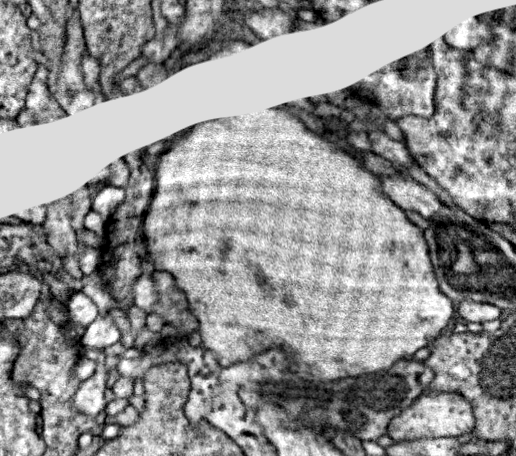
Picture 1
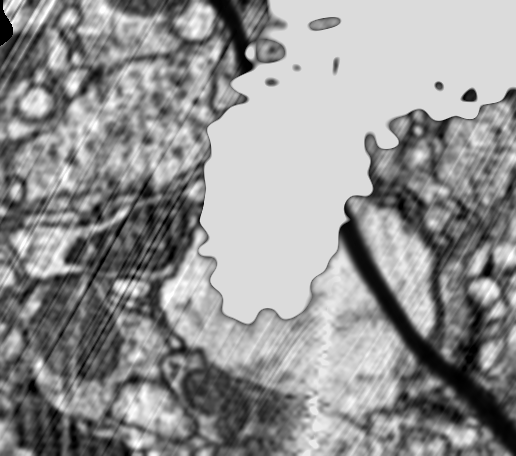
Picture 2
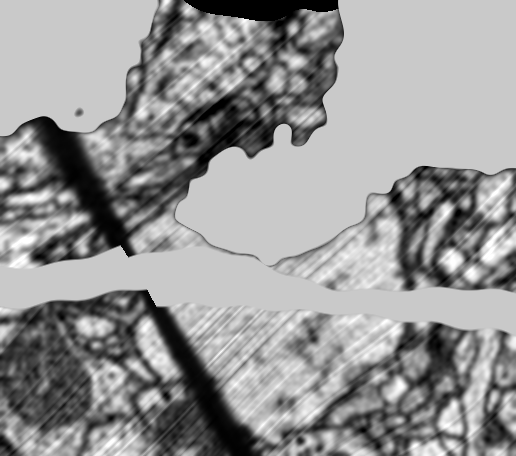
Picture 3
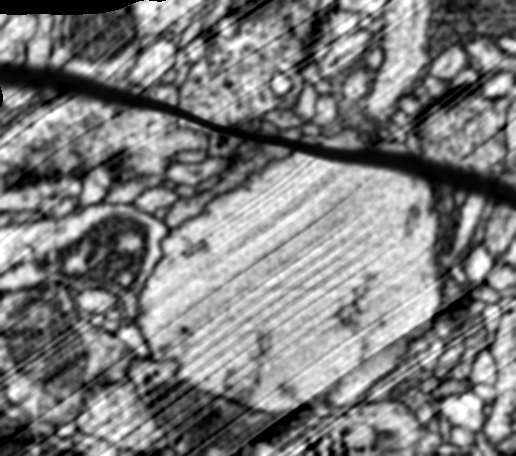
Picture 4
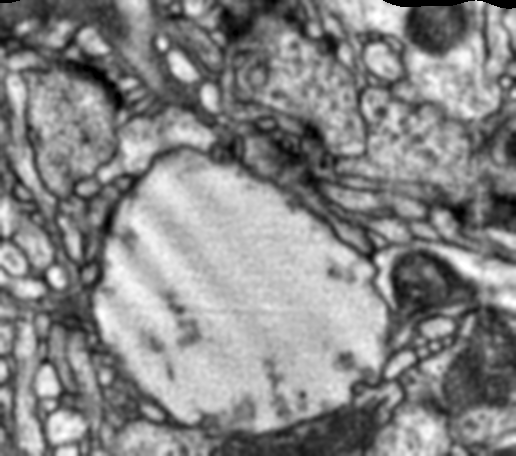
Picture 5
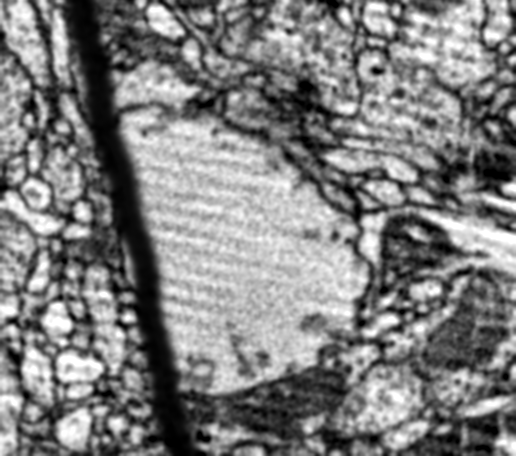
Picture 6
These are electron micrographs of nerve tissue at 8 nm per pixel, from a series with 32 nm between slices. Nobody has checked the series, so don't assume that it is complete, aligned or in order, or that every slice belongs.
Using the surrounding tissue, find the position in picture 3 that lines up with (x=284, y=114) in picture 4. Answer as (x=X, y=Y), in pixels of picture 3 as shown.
(x=258, y=90)

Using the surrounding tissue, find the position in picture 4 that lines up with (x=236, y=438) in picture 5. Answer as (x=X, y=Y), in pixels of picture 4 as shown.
(x=293, y=418)

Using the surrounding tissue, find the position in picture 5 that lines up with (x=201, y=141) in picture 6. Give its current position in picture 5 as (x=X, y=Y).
(x=229, y=183)

